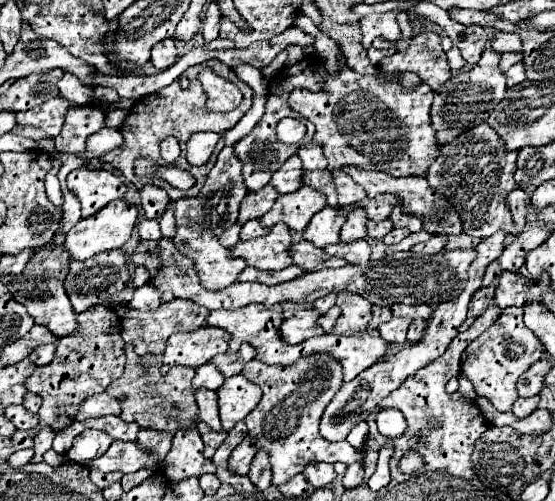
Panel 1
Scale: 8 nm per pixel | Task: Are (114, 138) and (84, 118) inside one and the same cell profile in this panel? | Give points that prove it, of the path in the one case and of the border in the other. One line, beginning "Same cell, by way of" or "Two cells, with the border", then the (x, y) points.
Two cells, with the border (82, 156), (86, 149), (87, 139), (91, 135), (97, 133), (97, 131), (103, 129), (103, 127), (106, 127)

